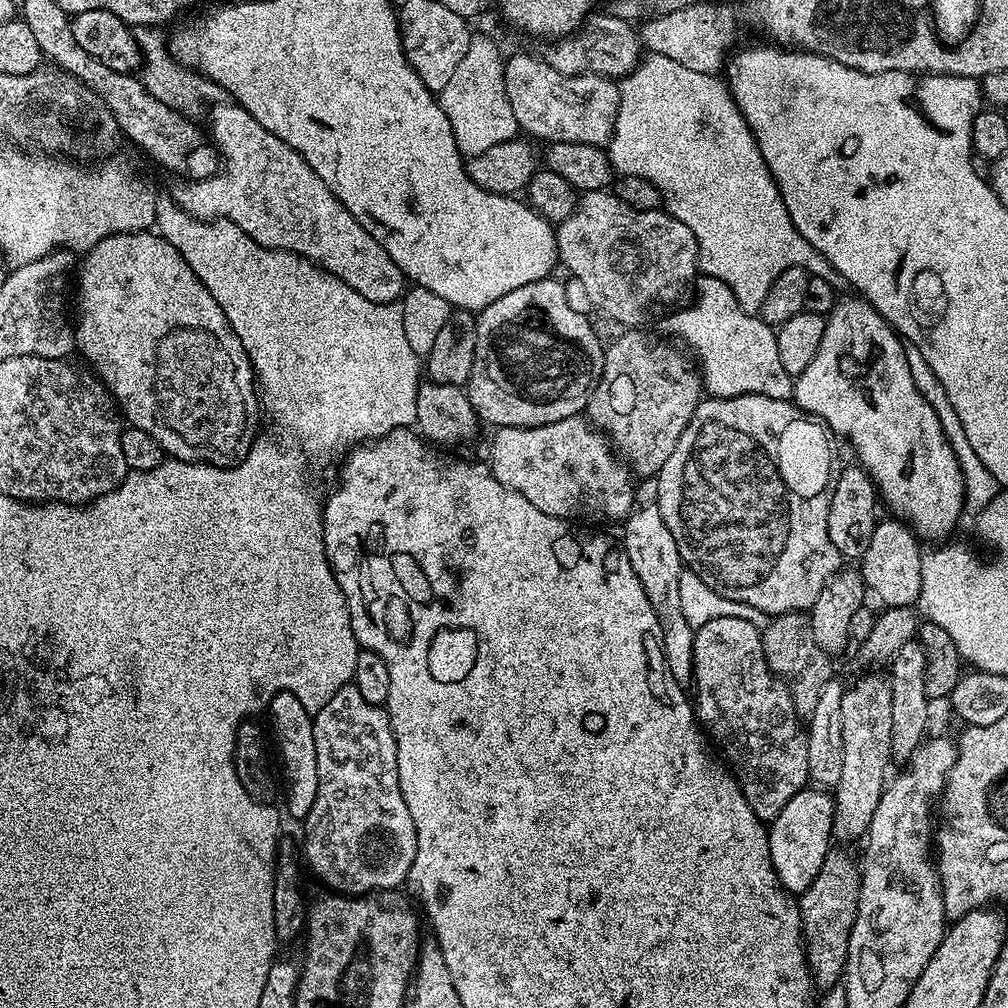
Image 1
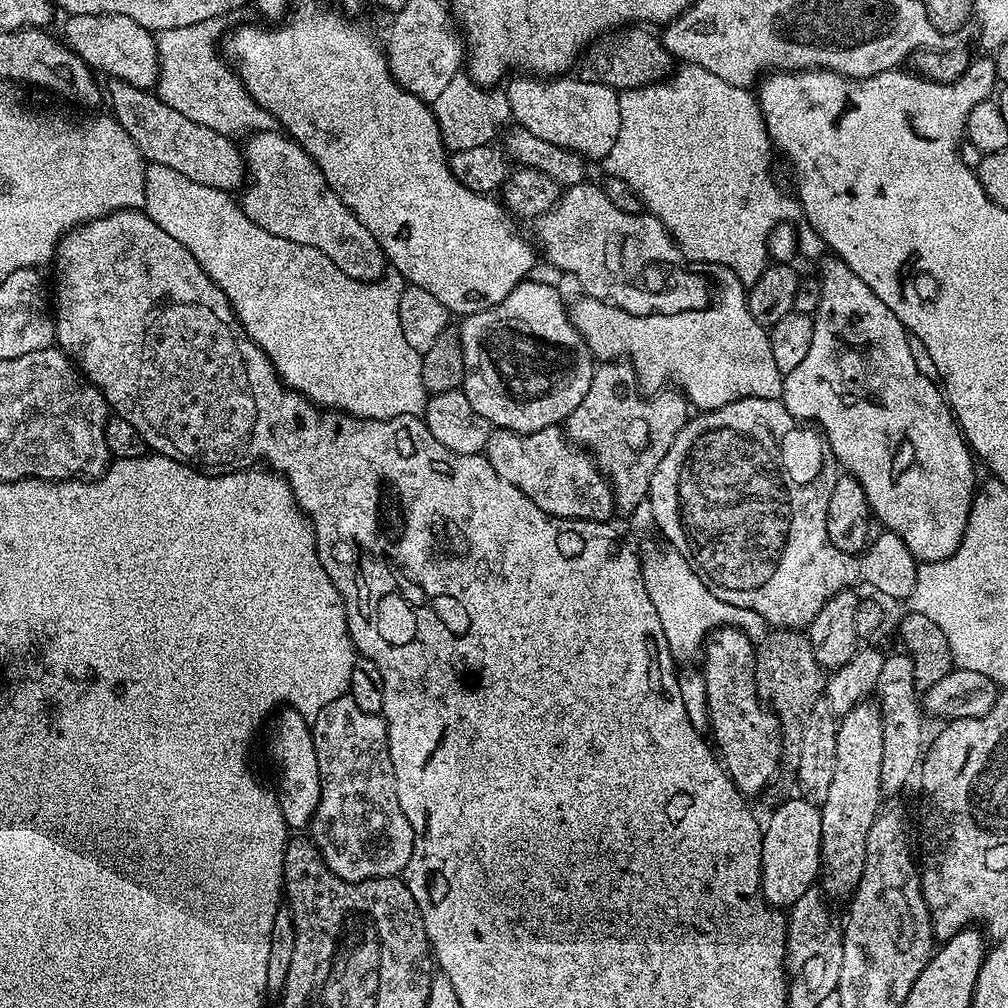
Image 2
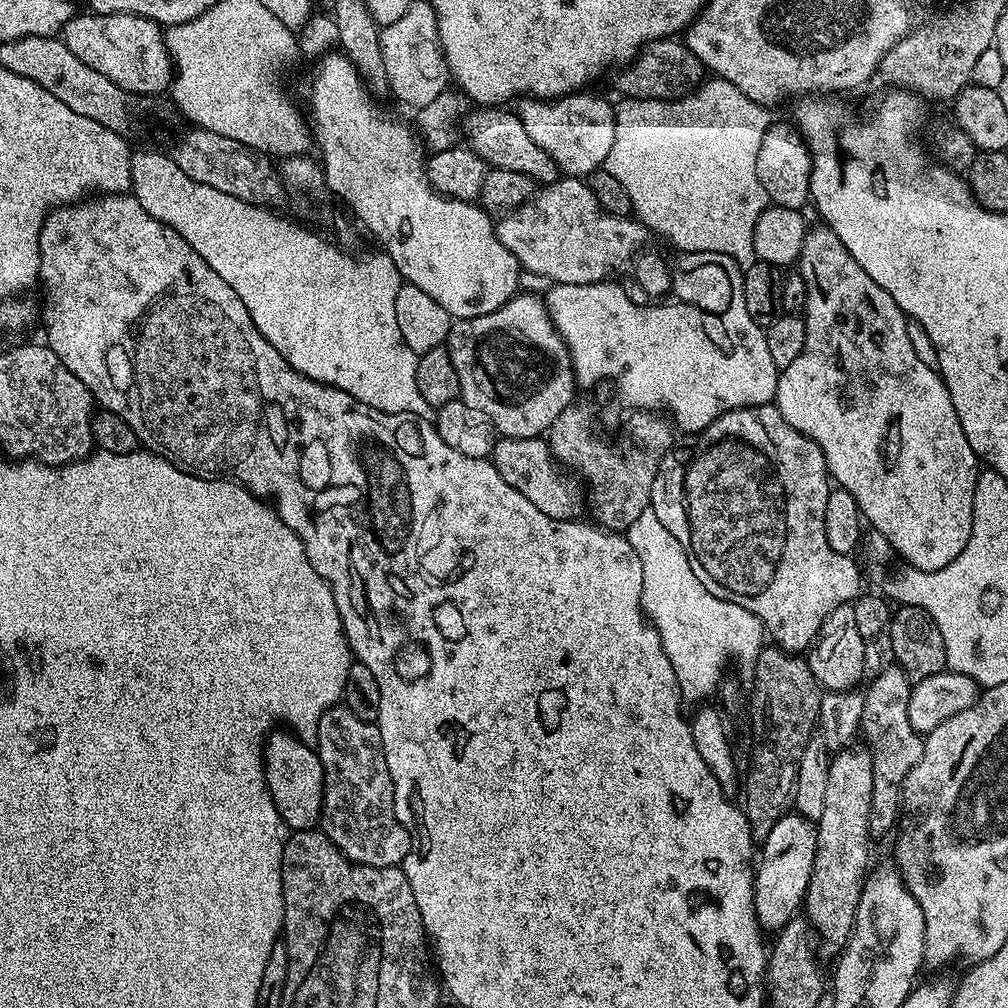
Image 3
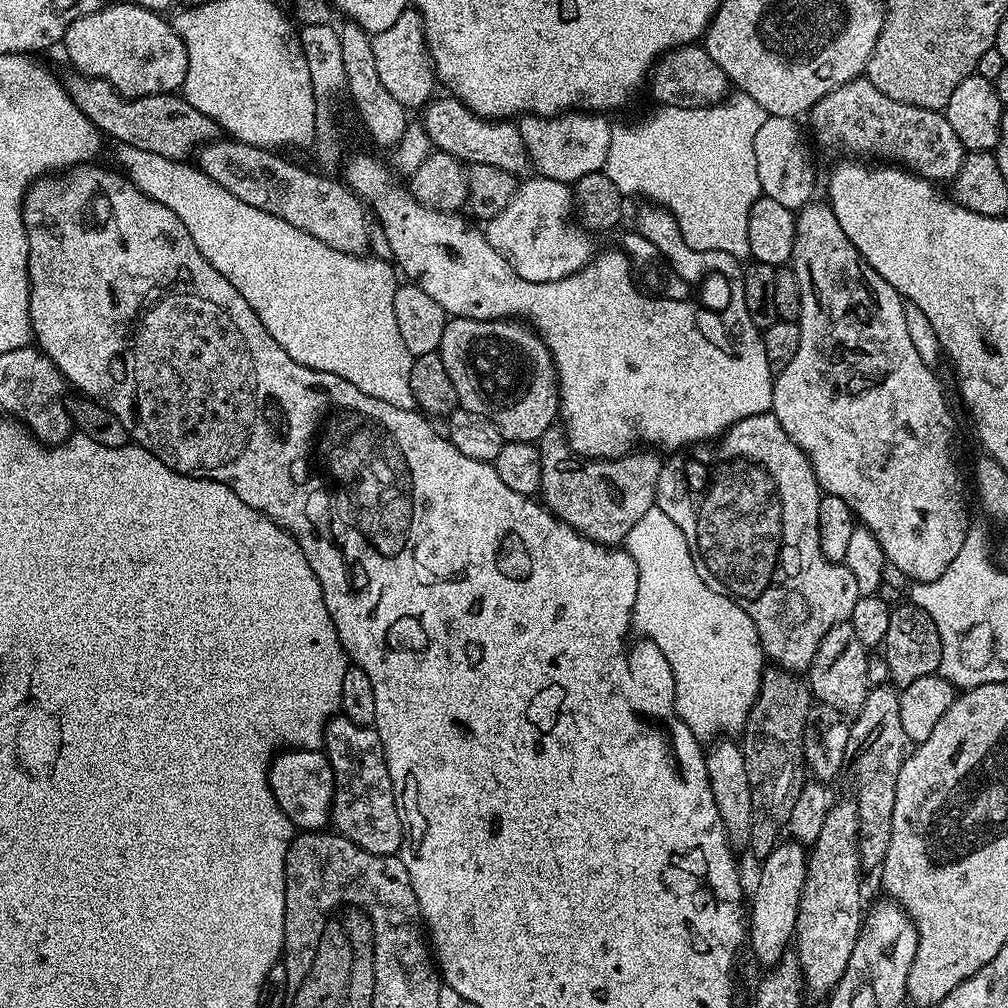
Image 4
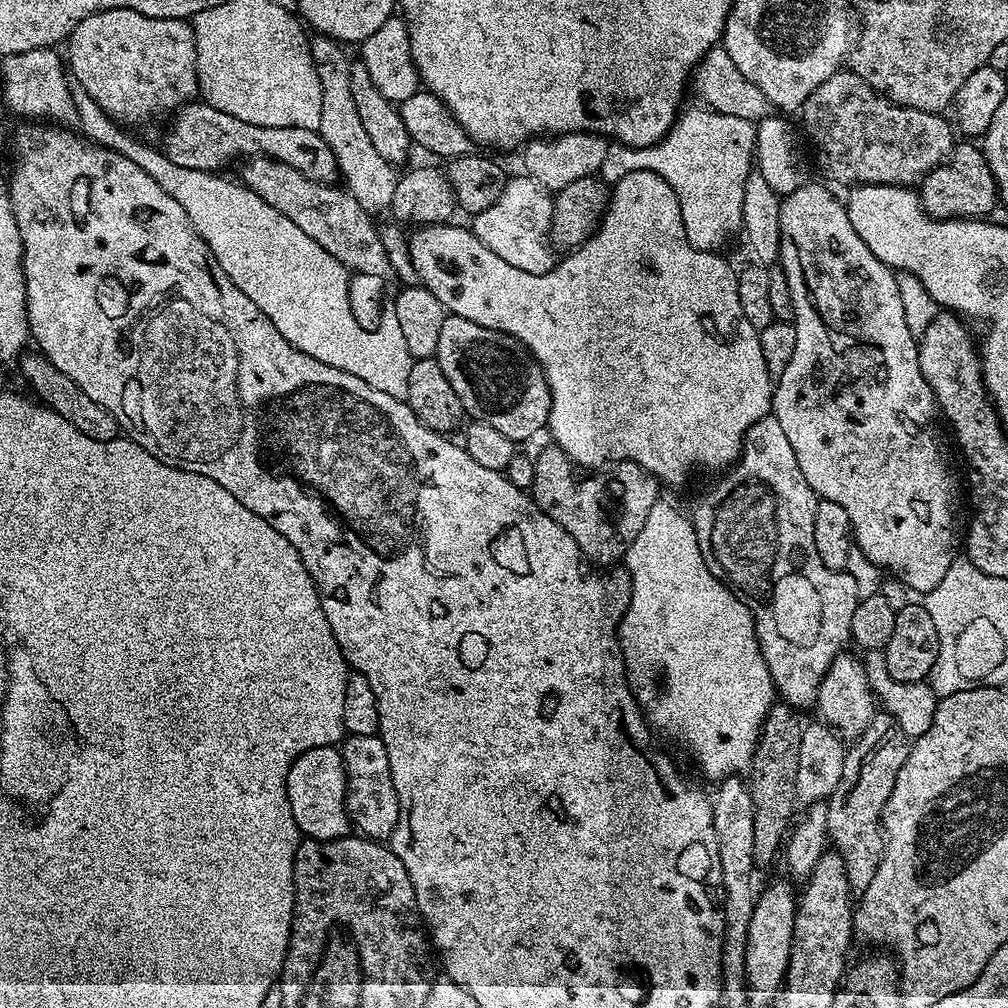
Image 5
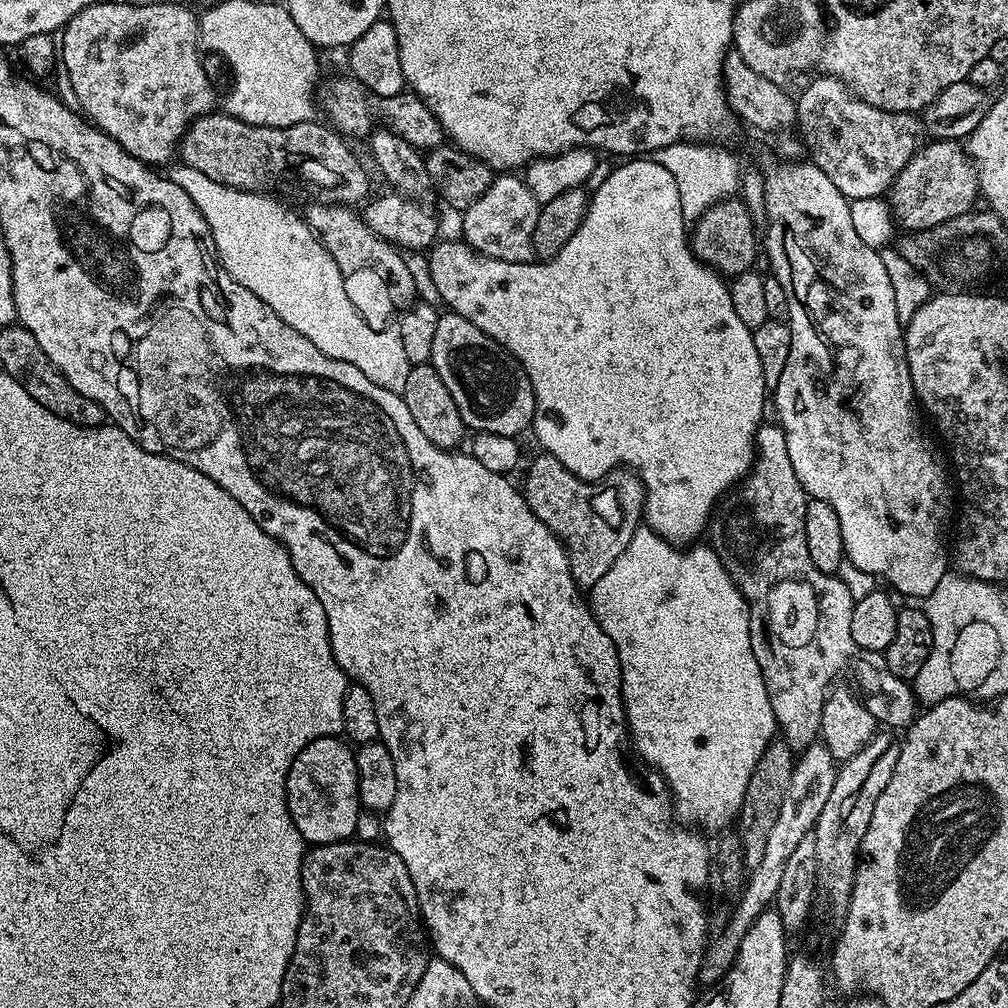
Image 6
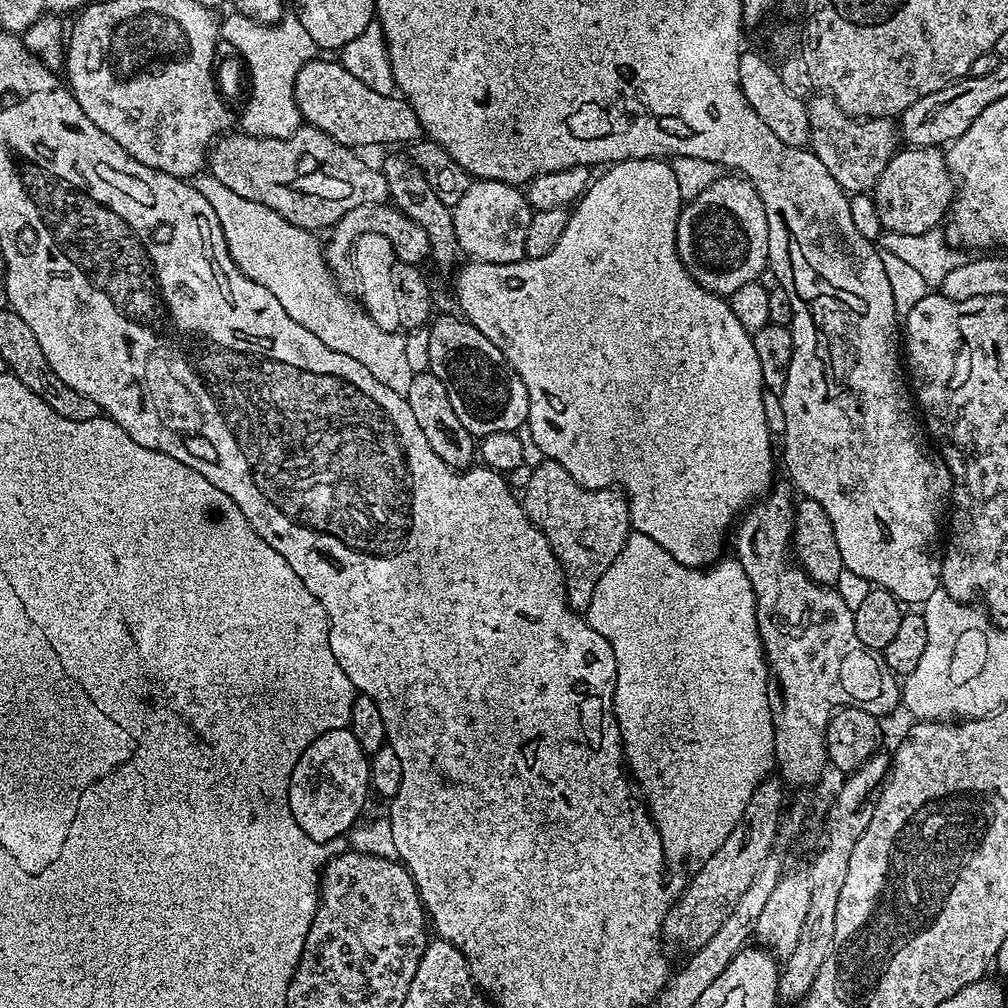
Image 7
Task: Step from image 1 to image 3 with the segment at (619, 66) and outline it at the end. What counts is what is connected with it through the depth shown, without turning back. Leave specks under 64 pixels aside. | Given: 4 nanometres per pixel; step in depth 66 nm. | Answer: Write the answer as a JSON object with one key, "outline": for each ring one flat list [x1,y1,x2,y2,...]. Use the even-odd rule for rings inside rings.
{"outline":[[676,38,652,40,615,73,612,84,630,100,679,100,700,87,706,76,704,64]]}

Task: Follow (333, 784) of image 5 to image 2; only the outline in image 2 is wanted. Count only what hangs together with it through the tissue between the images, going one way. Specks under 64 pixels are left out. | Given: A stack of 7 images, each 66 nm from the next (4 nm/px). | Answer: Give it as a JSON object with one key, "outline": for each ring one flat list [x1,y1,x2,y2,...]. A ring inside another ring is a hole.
{"outline":[[281,706,271,713,270,719,266,724,266,732,268,728,268,752,272,755,272,760,276,763,276,784,274,783,274,791,276,793,276,801,278,806,282,810,282,818,288,823,289,829,296,830,296,828,307,829,312,823,312,816,318,810,318,798,320,797,320,775,318,774,318,754,314,754,314,742,312,741,312,729,309,721,305,716,300,713,299,708,290,708,287,706]]}

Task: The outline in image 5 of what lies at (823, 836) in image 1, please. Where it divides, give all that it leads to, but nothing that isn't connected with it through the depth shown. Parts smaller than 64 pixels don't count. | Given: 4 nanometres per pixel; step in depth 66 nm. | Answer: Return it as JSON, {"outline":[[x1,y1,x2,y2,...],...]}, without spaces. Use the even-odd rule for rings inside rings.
{"outline":[[787,879,784,880,776,880,764,889,759,889,750,917,749,936,746,938,745,978,753,1005,770,1003,772,995,775,992,777,995,788,974,798,896,795,891,792,893,793,885]]}

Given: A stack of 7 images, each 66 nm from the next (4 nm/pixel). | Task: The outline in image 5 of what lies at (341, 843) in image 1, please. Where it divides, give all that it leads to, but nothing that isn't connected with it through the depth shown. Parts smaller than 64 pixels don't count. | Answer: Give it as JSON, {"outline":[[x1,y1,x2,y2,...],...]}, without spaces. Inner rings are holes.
{"outline":[[379,735,348,736,339,745,346,770,346,810,351,827,365,837,383,841,398,826,400,803,390,774,390,758]]}

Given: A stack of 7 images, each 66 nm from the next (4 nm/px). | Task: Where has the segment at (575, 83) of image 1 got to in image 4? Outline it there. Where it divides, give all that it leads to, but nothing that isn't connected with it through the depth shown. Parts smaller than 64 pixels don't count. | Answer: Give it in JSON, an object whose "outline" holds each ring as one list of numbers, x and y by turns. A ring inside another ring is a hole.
{"outline":[[573,110,563,114,524,114,520,118,518,127,522,142,528,147,528,156,539,175,572,186,577,180,586,178,586,174,603,169,613,129,607,115]]}

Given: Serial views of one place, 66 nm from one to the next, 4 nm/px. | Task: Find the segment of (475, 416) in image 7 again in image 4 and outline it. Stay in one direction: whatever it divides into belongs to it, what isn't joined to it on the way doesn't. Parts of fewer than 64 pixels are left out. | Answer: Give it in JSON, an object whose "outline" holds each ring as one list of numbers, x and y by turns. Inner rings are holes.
{"outline":[[458,316,449,319,446,330,442,330,438,351,446,366,446,374,450,374,450,382,454,382,459,407,490,418,490,422,494,422,494,426,498,426,504,435,505,441,539,441,543,432,557,423,560,397,554,365,539,335,533,334,523,323,512,318,471,320]]}

